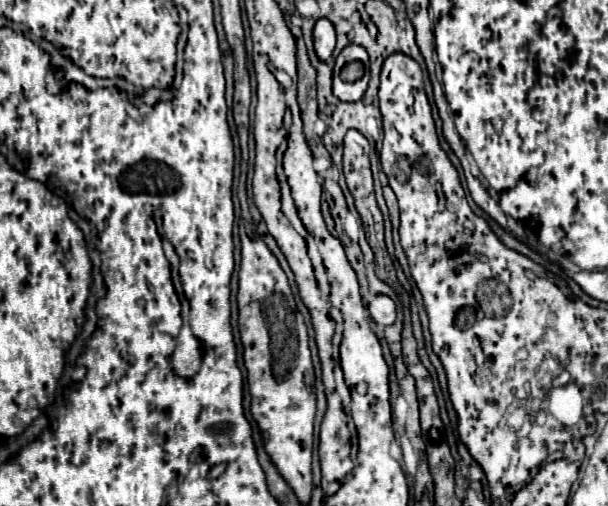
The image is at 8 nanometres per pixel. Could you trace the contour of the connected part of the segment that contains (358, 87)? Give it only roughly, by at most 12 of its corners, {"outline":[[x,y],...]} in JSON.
{"outline":[[368,72],[356,82],[334,74],[332,92],[342,102],[356,102],[368,86]]}

